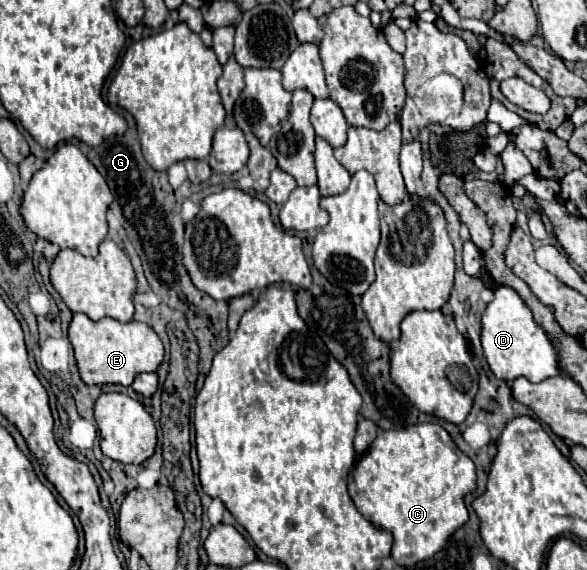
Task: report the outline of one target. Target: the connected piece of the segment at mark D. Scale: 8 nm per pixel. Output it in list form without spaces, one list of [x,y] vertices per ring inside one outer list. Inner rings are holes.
[[[498,287],[494,291],[494,299],[486,305],[486,311],[482,315],[480,339],[484,357],[492,373],[502,381],[514,381],[516,377],[522,375],[532,383],[540,383],[554,375],[568,377],[558,367],[556,349],[552,347],[552,341],[548,339],[546,331],[534,323],[532,311],[528,311],[526,303],[510,287]]]

